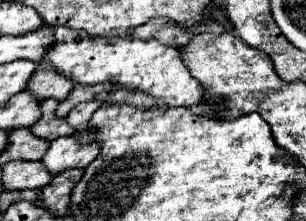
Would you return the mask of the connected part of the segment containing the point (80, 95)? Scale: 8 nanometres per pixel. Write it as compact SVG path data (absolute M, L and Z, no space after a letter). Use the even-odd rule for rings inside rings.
M75 84L75 88L71 90L71 94L59 104L59 108L57 108L57 118L65 118L67 114L69 114L69 110L71 108L75 108L77 104L81 104L81 102L87 102L87 100L93 100L95 98L95 94L97 94L97 88L93 88L93 86L79 86L79 84Z

